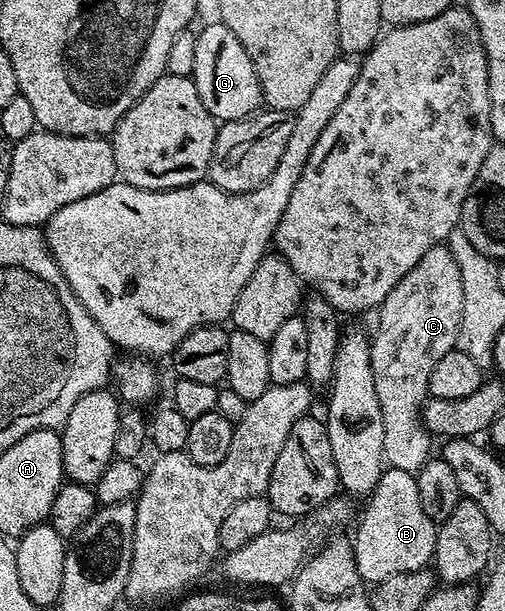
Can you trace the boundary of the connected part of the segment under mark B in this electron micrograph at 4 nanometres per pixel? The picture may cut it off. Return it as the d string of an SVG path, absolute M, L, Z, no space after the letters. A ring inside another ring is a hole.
M387 467L365 504L358 529L352 535L356 570L360 570L363 582L373 586L384 582L384 578L392 578L392 574L408 574L427 567L433 561L438 524L424 514L415 473Z

